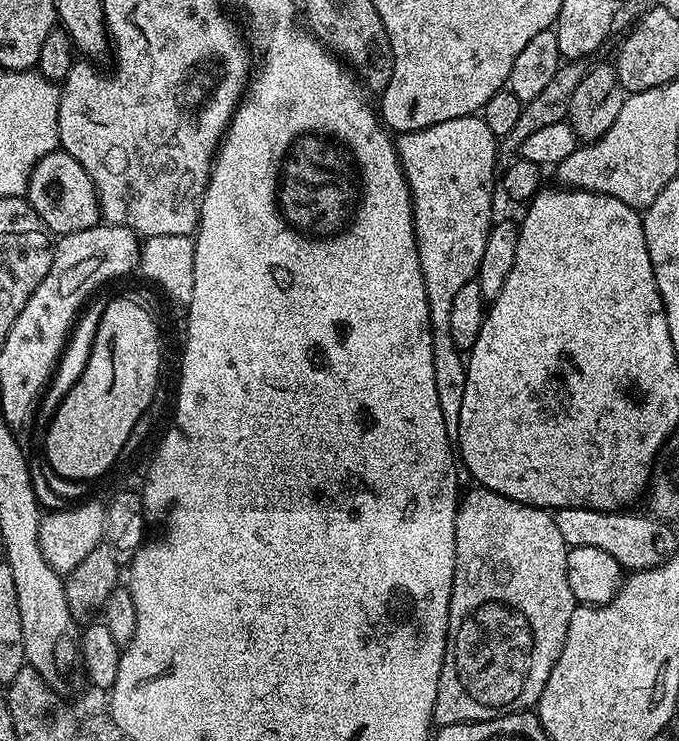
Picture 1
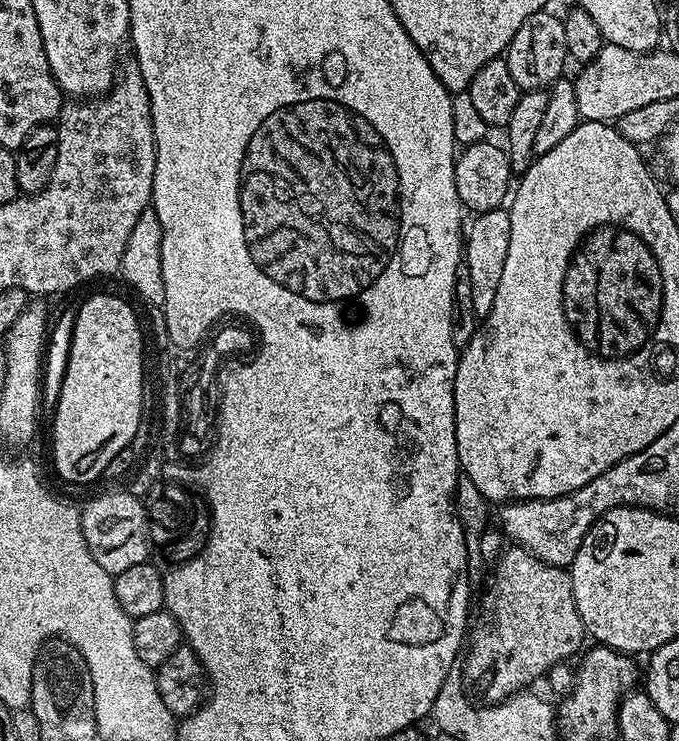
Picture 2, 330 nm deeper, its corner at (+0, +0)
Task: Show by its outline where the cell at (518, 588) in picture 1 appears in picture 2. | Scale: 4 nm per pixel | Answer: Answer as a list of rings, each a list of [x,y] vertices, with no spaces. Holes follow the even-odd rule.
[[[519,546],[504,550],[494,567],[483,589],[480,617],[475,617],[466,636],[468,657],[462,667],[467,691],[485,704],[499,704],[515,692],[525,691],[555,664],[575,657],[586,641],[567,567],[542,562]]]

